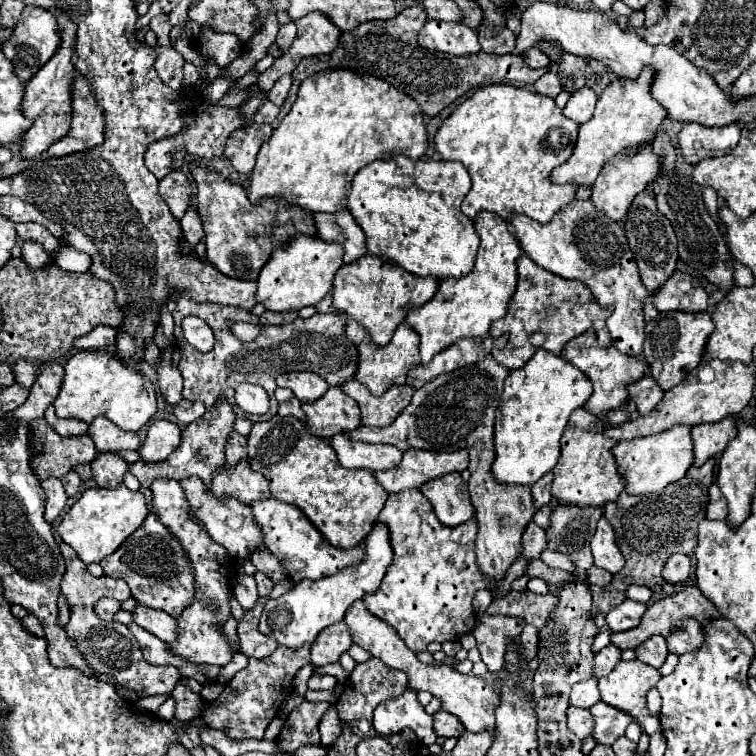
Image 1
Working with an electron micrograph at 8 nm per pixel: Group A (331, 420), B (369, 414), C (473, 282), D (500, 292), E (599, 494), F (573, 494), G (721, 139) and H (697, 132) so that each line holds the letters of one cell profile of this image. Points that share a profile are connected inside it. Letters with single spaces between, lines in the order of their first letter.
A
B
C D
E F
G H

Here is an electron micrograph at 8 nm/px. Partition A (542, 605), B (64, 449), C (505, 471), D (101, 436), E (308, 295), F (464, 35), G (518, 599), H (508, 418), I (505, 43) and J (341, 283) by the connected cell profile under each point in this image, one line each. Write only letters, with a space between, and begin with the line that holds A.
A G
B
C H
D
E
F
I
J

